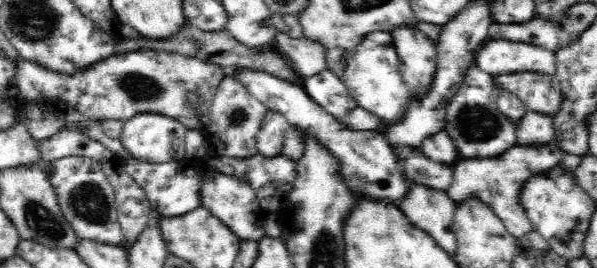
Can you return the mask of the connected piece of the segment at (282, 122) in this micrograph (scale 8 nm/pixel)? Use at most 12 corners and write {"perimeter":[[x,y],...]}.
{"perimeter":[[268,110],[256,136],[256,150],[281,155],[292,128],[283,114]]}

